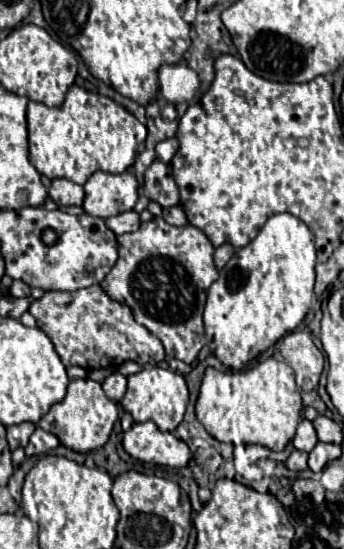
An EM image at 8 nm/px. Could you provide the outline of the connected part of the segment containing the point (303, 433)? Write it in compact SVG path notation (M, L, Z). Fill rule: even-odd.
M301 420L299 426L297 426L297 432L295 432L295 438L293 438L293 446L297 450L303 450L303 452L311 452L317 444L317 434L315 434L315 428L313 428L313 422L309 420Z

